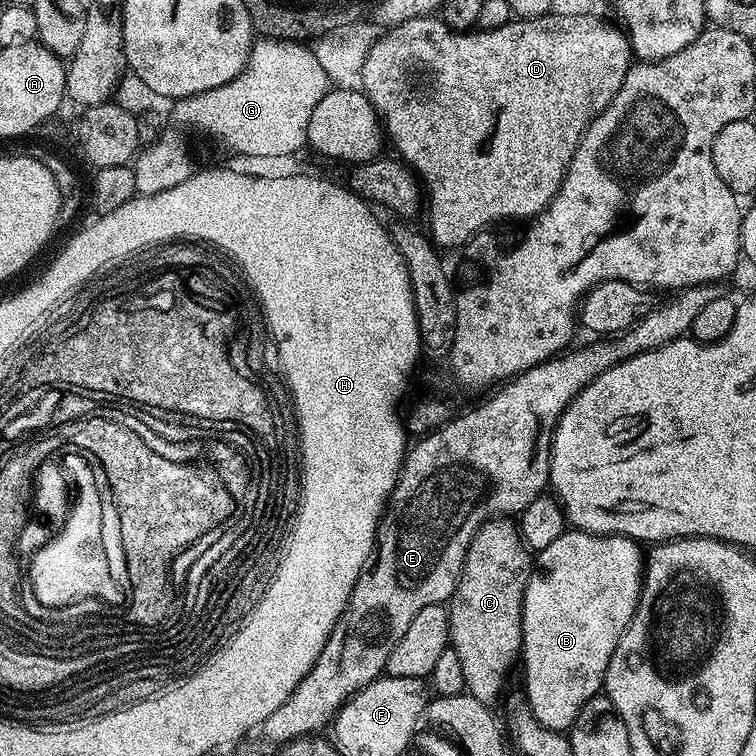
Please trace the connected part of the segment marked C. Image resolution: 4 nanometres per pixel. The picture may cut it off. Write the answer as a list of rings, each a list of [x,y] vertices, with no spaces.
[[[493,518],[487,520],[487,522],[479,528],[474,534],[474,538],[470,542],[468,547],[468,553],[466,554],[466,562],[462,566],[462,574],[458,578],[456,588],[452,592],[452,599],[447,605],[448,609],[448,638],[450,646],[454,650],[454,654],[458,654],[458,658],[462,661],[462,671],[464,671],[464,677],[466,677],[466,692],[467,695],[478,698],[485,702],[493,702],[492,700],[499,701],[502,693],[505,691],[504,683],[508,680],[508,671],[512,667],[517,667],[518,661],[522,656],[522,645],[524,642],[524,595],[526,594],[526,586],[528,585],[528,579],[532,577],[534,571],[534,556],[530,551],[527,544],[524,543],[524,539],[520,536],[519,527],[511,519],[508,518]]]

